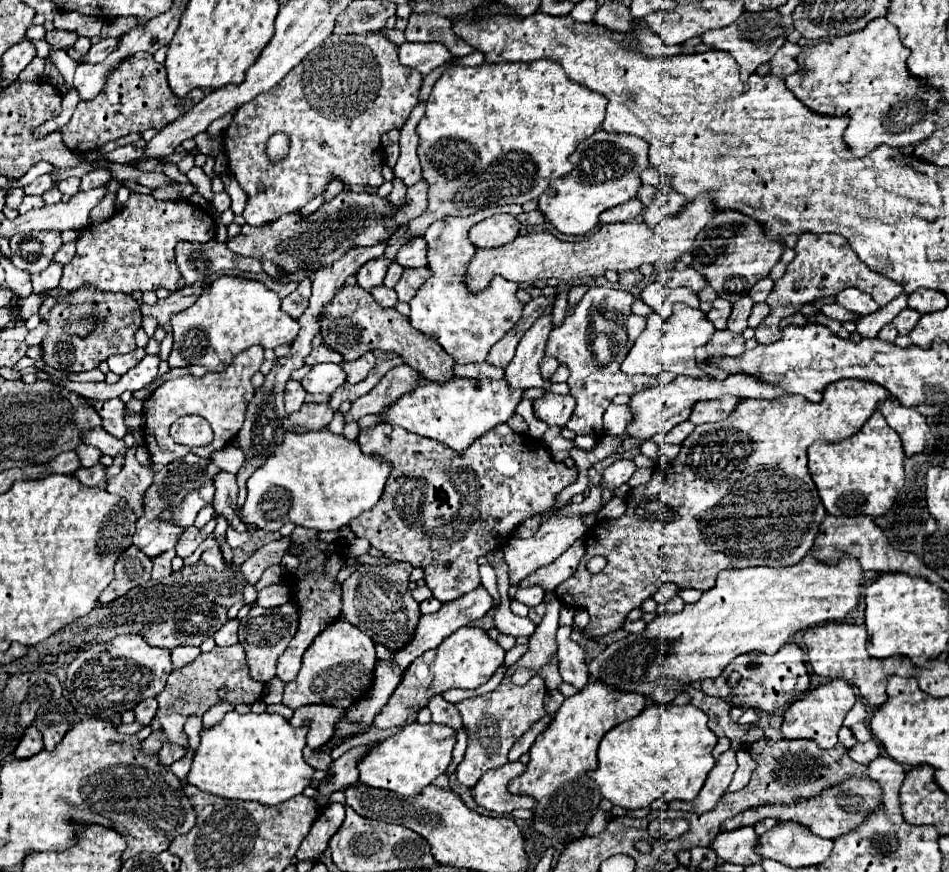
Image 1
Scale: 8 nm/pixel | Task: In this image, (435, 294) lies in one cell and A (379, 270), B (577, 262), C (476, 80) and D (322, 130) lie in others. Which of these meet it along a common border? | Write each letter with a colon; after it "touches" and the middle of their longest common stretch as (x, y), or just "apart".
A: apart
B: touches (489, 281)
C: touches (471, 213)
D: apart

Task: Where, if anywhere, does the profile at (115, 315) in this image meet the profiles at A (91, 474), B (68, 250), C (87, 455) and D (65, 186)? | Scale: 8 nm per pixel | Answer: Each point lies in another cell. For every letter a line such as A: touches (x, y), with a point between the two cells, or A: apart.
A: apart
B: apart
C: apart
D: apart

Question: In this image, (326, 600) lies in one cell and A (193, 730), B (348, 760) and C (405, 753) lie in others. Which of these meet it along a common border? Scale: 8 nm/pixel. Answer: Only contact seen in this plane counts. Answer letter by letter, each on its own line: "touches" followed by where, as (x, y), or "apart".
A: apart
B: apart
C: apart

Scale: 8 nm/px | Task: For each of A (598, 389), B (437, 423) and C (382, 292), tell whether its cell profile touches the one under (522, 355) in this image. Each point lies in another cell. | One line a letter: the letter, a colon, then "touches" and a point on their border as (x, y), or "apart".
A: touches (547, 341)
B: touches (510, 386)
C: apart

